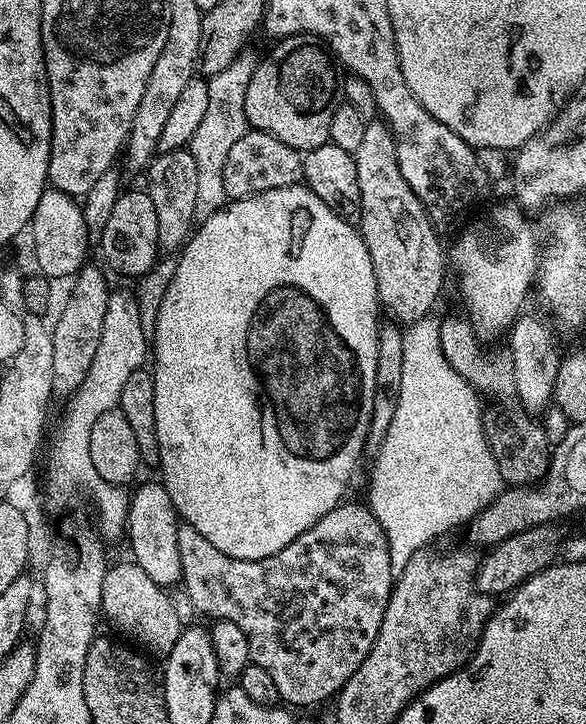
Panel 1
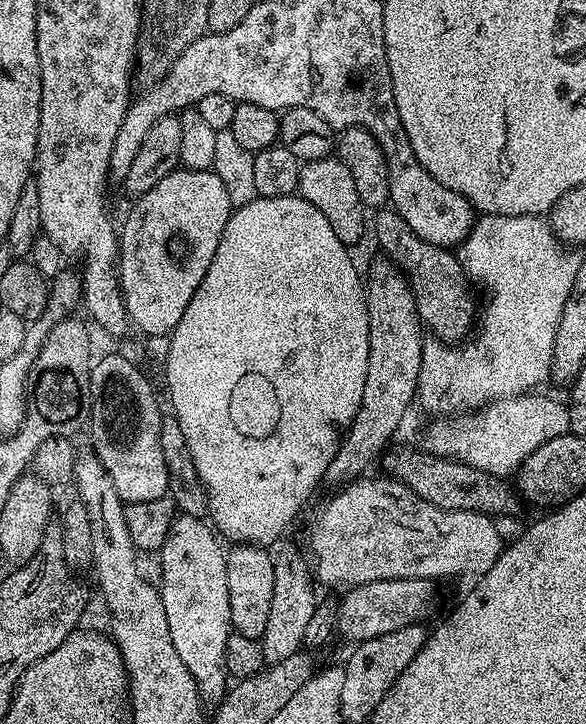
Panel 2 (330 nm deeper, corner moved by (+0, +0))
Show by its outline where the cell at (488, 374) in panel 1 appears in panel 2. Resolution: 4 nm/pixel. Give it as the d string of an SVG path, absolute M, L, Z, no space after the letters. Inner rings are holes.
M391 206L379 209L375 216L376 221L373 224L371 221L370 224L371 231L372 228L376 231L376 240L384 247L383 255L395 261L406 273L408 283L412 285L420 323L437 340L463 341L473 331L474 321L478 316L478 304L476 308L473 285L464 273L459 255L455 251L439 248L418 238L418 234L414 234L414 230L406 226L404 219Z

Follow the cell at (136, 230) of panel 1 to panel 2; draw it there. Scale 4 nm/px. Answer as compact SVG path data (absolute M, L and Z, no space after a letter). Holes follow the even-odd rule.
M181 167L179 170L172 172L154 190L150 190L142 197L135 201L136 204L128 212L128 217L124 220L124 228L118 232L118 275L120 277L120 290L124 294L124 305L128 311L128 319L140 332L145 332L145 337L168 336L182 322L182 314L186 314L186 306L190 306L190 298L194 298L194 290L202 286L202 278L210 270L210 262L214 262L214 254L218 250L218 242L222 242L222 230L226 230L226 222L232 217L234 207L230 200L230 195L226 192L225 183L213 170L190 170Z

